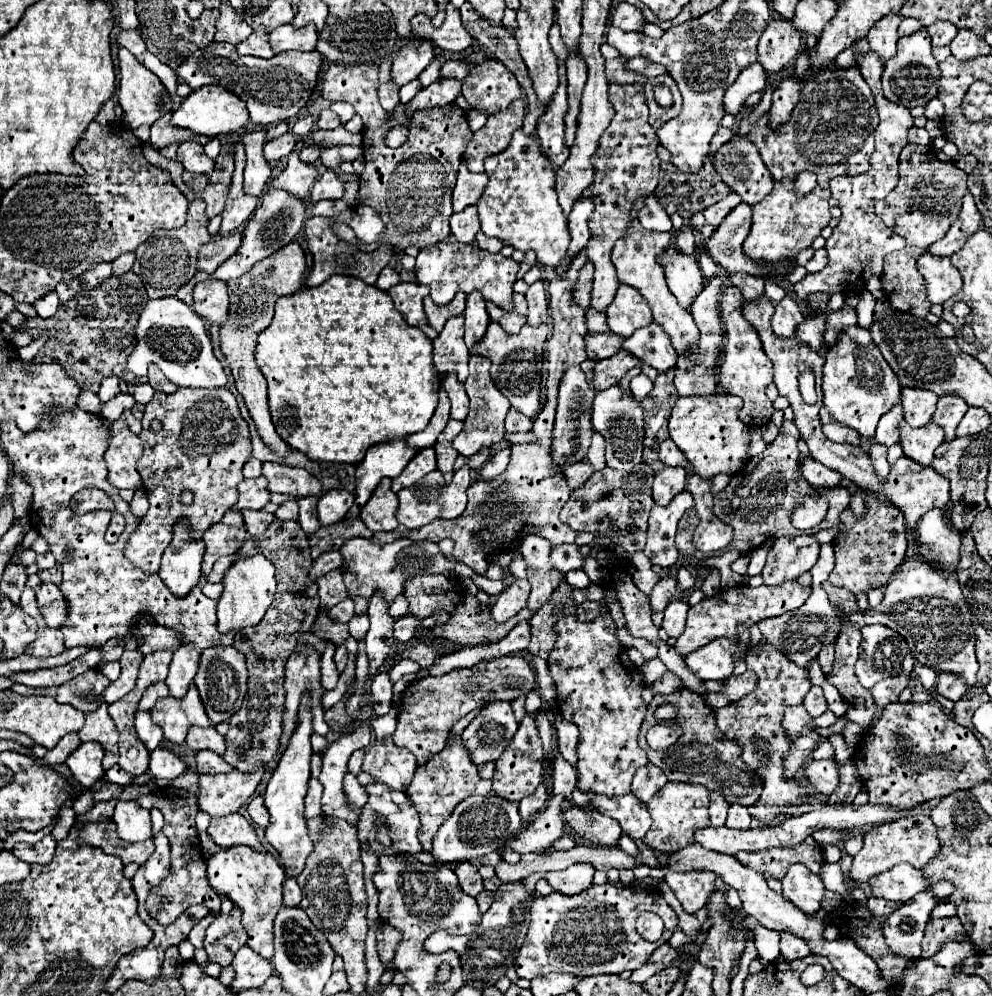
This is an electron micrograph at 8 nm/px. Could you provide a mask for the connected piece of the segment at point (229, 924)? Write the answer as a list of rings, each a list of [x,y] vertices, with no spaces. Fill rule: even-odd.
[[[235,906],[229,914],[219,914],[205,936],[205,952],[211,962],[229,968],[239,948],[247,944],[247,932],[241,926],[241,910]]]

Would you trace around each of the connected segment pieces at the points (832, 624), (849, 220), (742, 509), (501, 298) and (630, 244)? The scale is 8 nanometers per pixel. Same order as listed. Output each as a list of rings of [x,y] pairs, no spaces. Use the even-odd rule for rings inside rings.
[[[821,544],[821,552],[819,552],[819,560],[817,564],[811,568],[811,576],[813,576],[813,592],[809,596],[809,600],[793,612],[775,616],[775,618],[767,618],[763,622],[759,622],[759,630],[763,634],[763,638],[767,640],[767,644],[775,646],[779,652],[785,654],[785,658],[791,658],[791,662],[795,662],[797,666],[807,666],[821,650],[823,644],[827,642],[835,642],[837,632],[839,632],[839,612],[835,612],[835,608],[829,604],[825,590],[821,588],[821,582],[827,580],[829,572],[833,570],[835,558],[833,558],[833,544]]]
[[[869,52],[859,56],[859,70],[865,82],[871,86],[875,106],[879,112],[879,126],[875,130],[875,152],[871,156],[869,172],[859,176],[837,176],[831,180],[831,194],[839,200],[843,214],[839,224],[833,228],[833,234],[827,238],[825,250],[829,254],[829,264],[817,274],[807,274],[801,282],[793,286],[797,296],[805,302],[809,302],[811,294],[827,294],[827,296],[833,296],[837,292],[847,294],[849,288],[851,288],[851,294],[861,294],[871,276],[883,274],[885,256],[905,246],[903,238],[899,238],[891,228],[887,228],[881,222],[881,218],[875,214],[875,202],[885,198],[897,184],[899,154],[901,154],[901,148],[907,144],[907,130],[913,126],[915,118],[907,108],[893,104],[883,96],[879,86],[881,74],[883,74],[883,62],[879,62],[877,54]]]
[[[783,422],[783,432],[771,442],[767,444],[767,448],[753,456],[745,468],[735,474],[729,482],[729,486],[719,492],[715,496],[715,508],[713,512],[725,520],[727,524],[733,526],[735,530],[735,538],[731,542],[731,550],[737,550],[741,554],[751,552],[753,548],[761,546],[763,542],[771,538],[779,538],[779,536],[795,536],[795,534],[815,534],[819,530],[827,530],[839,524],[839,516],[841,512],[849,506],[851,502],[851,494],[847,492],[847,488],[837,488],[837,490],[829,490],[827,492],[827,502],[829,502],[829,510],[827,510],[827,518],[817,524],[811,530],[795,530],[795,526],[791,524],[791,514],[795,510],[797,500],[801,500],[803,496],[811,494],[811,486],[805,482],[805,478],[799,474],[799,450],[797,450],[797,440],[799,440],[799,430],[795,428],[793,422]],[[729,500],[733,506],[733,514],[725,514],[721,502]]]
[[[451,234],[439,244],[425,248],[417,256],[417,282],[431,288],[431,300],[439,306],[449,304],[459,290],[465,294],[479,290],[485,300],[497,304],[499,308],[511,312],[513,310],[513,282],[517,280],[519,264],[513,258],[505,258],[503,254],[491,254],[481,250],[477,244],[461,244]]]
[[[633,222],[631,230],[627,230],[627,234],[615,242],[611,252],[611,262],[617,268],[619,282],[635,286],[647,298],[655,322],[663,326],[663,330],[669,334],[673,342],[673,348],[677,350],[677,354],[683,356],[699,340],[699,328],[695,326],[695,320],[691,318],[691,314],[675,302],[673,294],[667,288],[663,266],[657,262],[659,254],[663,254],[669,248],[669,244],[671,244],[671,232],[651,232]]]

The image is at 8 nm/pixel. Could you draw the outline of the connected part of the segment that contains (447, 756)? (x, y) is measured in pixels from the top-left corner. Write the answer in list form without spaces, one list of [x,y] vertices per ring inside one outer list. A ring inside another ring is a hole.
[[[455,742],[455,744],[447,746],[443,752],[433,756],[427,764],[417,768],[415,778],[413,778],[411,786],[407,788],[407,796],[415,804],[419,816],[421,816],[419,840],[423,842],[423,850],[425,852],[431,850],[431,840],[433,840],[435,832],[449,818],[453,808],[461,800],[465,800],[467,796],[473,796],[473,794],[491,796],[493,788],[491,788],[491,780],[481,780],[481,776],[477,772],[477,766],[473,766],[467,750],[463,748],[461,742]]]

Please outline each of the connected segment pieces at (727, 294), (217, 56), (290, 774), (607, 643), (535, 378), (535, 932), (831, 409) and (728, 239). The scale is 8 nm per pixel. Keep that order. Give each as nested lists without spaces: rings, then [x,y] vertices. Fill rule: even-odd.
[[[731,284],[725,286],[719,300],[719,314],[723,318],[723,330],[725,330],[727,342],[725,342],[723,352],[719,354],[717,378],[723,392],[743,398],[745,404],[741,408],[741,420],[751,428],[761,428],[771,420],[771,414],[775,410],[771,400],[765,396],[765,388],[773,382],[773,366],[767,354],[763,354],[759,334],[755,334],[755,328],[743,318],[741,304],[743,304],[741,290]]]
[[[211,42],[205,50],[197,50],[195,54],[191,54],[191,58],[187,58],[187,62],[179,64],[179,68],[175,68],[175,74],[179,80],[189,84],[191,90],[199,90],[207,84],[231,90],[247,104],[251,122],[269,126],[293,118],[307,104],[317,82],[321,60],[323,56],[317,50],[281,52],[269,60],[263,60],[255,56],[239,56],[233,44]]]
[[[305,692],[301,696],[301,704],[299,704],[299,712],[297,712],[297,722],[295,722],[295,732],[289,740],[289,746],[285,748],[277,768],[273,770],[273,776],[267,784],[265,790],[265,806],[271,814],[271,826],[265,830],[265,836],[269,840],[269,844],[281,854],[283,866],[287,876],[299,876],[307,856],[313,850],[313,842],[309,840],[307,834],[307,826],[305,826],[305,818],[303,818],[303,800],[307,794],[307,782],[309,782],[309,758],[313,754],[311,750],[311,734],[313,734],[313,714],[311,714],[311,692]]]
[[[605,600],[585,602],[575,614],[563,616],[555,624],[557,640],[547,658],[551,678],[557,686],[557,708],[563,718],[579,726],[579,744],[577,744],[577,788],[581,792],[595,792],[605,796],[623,796],[631,790],[631,780],[637,768],[645,766],[647,754],[637,744],[639,726],[647,716],[647,704],[641,698],[643,692],[643,674],[629,660],[625,648],[615,640],[615,624],[607,614]]]
[[[491,322],[487,328],[487,334],[483,336],[483,342],[475,344],[469,352],[477,356],[485,356],[491,360],[491,378],[495,386],[507,396],[511,406],[525,414],[527,418],[535,420],[535,414],[541,410],[539,390],[541,390],[541,368],[543,368],[543,348],[547,340],[549,328],[547,324],[541,324],[539,328],[533,328],[525,324],[519,334],[511,336],[507,334],[497,322]]]
[[[591,884],[587,890],[573,896],[559,892],[551,892],[549,896],[535,896],[529,912],[531,924],[527,942],[515,960],[515,972],[519,978],[527,980],[557,970],[577,976],[595,976],[621,974],[623,970],[641,968],[651,952],[665,944],[677,928],[677,914],[657,890],[615,888],[613,884]],[[643,910],[659,914],[665,922],[663,936],[657,942],[643,940],[635,930],[635,918]]]
[[[851,326],[843,330],[839,342],[825,354],[825,358],[823,406],[819,414],[821,424],[839,422],[857,430],[865,438],[873,438],[879,418],[901,398],[901,386],[895,372],[889,368],[883,354],[875,346],[871,332],[861,326]]]
[[[741,202],[725,216],[725,220],[717,226],[713,236],[709,238],[707,254],[713,258],[715,264],[719,264],[729,274],[747,272],[747,274],[767,276],[763,274],[763,268],[769,266],[763,264],[757,266],[757,262],[745,258],[741,250],[741,244],[749,234],[749,226],[751,226],[751,206]]]

